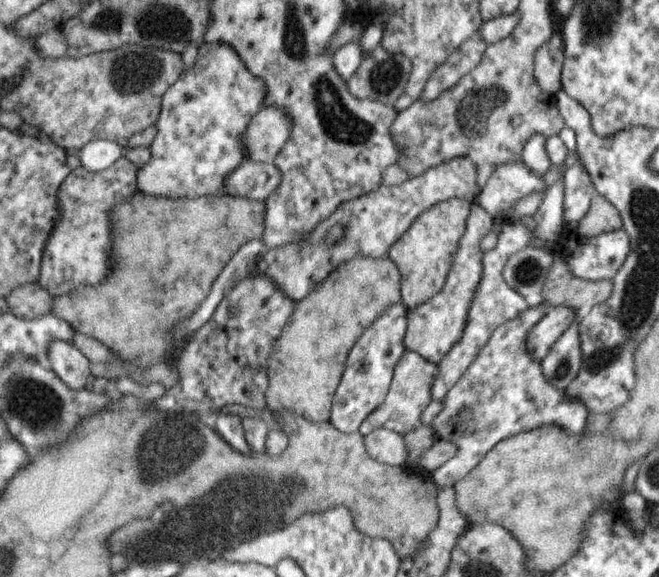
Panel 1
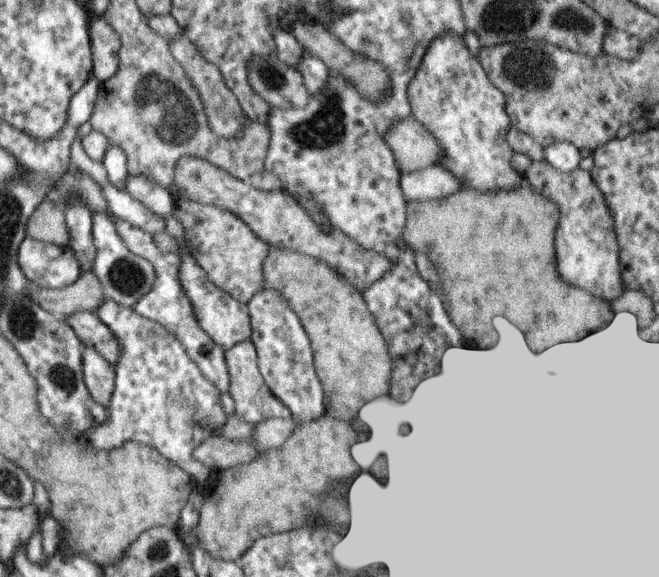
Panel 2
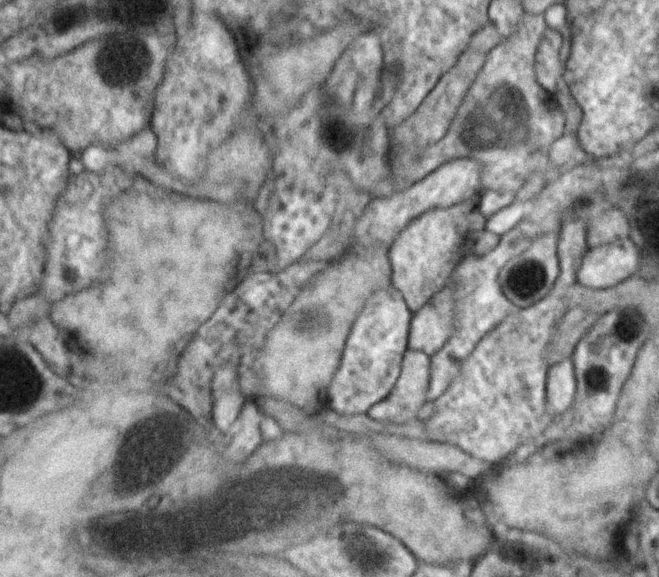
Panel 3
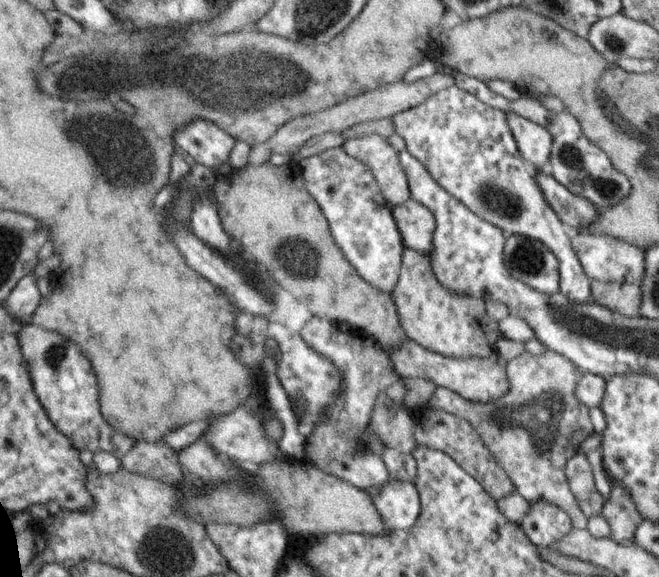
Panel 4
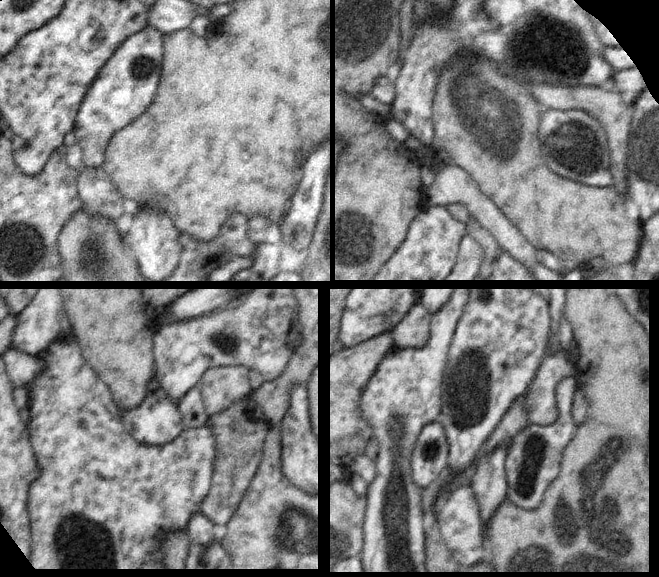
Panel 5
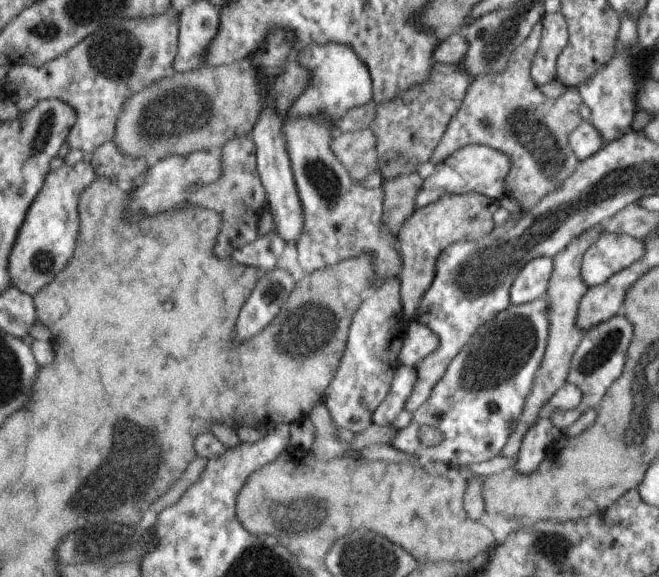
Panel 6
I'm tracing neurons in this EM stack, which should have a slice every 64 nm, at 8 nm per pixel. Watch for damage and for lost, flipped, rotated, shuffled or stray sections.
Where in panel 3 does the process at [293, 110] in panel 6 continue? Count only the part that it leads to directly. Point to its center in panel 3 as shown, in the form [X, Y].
[365, 53]

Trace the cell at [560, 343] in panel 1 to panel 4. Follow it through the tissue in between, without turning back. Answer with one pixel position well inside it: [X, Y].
[534, 142]

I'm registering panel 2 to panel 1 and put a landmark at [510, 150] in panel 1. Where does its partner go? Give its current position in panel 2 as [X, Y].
[140, 149]

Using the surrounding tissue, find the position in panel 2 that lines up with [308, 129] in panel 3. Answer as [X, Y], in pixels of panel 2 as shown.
[354, 127]

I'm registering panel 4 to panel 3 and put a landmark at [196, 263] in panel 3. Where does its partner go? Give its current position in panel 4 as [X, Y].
[193, 348]

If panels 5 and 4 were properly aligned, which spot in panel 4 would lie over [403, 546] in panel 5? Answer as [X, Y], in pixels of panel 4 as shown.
[599, 324]

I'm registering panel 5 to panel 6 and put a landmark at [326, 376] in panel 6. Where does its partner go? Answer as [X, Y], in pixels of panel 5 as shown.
[402, 225]

